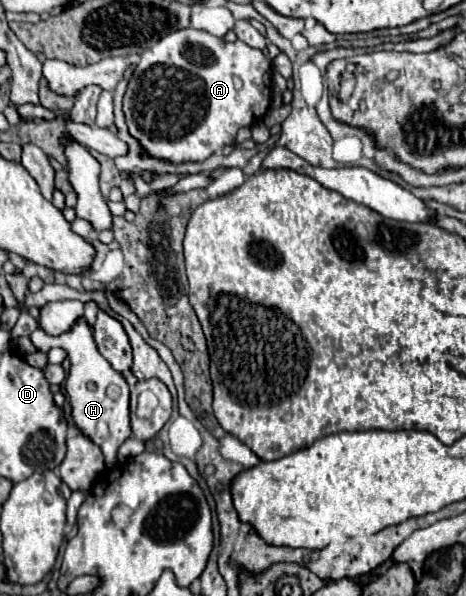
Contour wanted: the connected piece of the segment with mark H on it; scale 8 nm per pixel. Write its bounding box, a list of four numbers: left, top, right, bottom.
[31,316,131,468]

